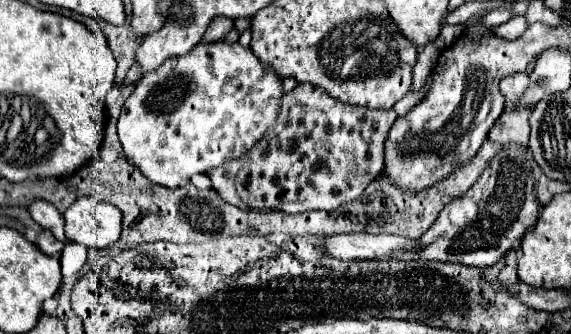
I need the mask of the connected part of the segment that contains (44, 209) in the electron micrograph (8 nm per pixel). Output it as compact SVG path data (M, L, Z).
M34 200L30 206L28 206L28 212L32 214L32 218L42 226L42 228L48 228L60 242L70 242L64 234L64 218L60 216L60 212L56 208L52 208L52 204L48 202L38 202Z

